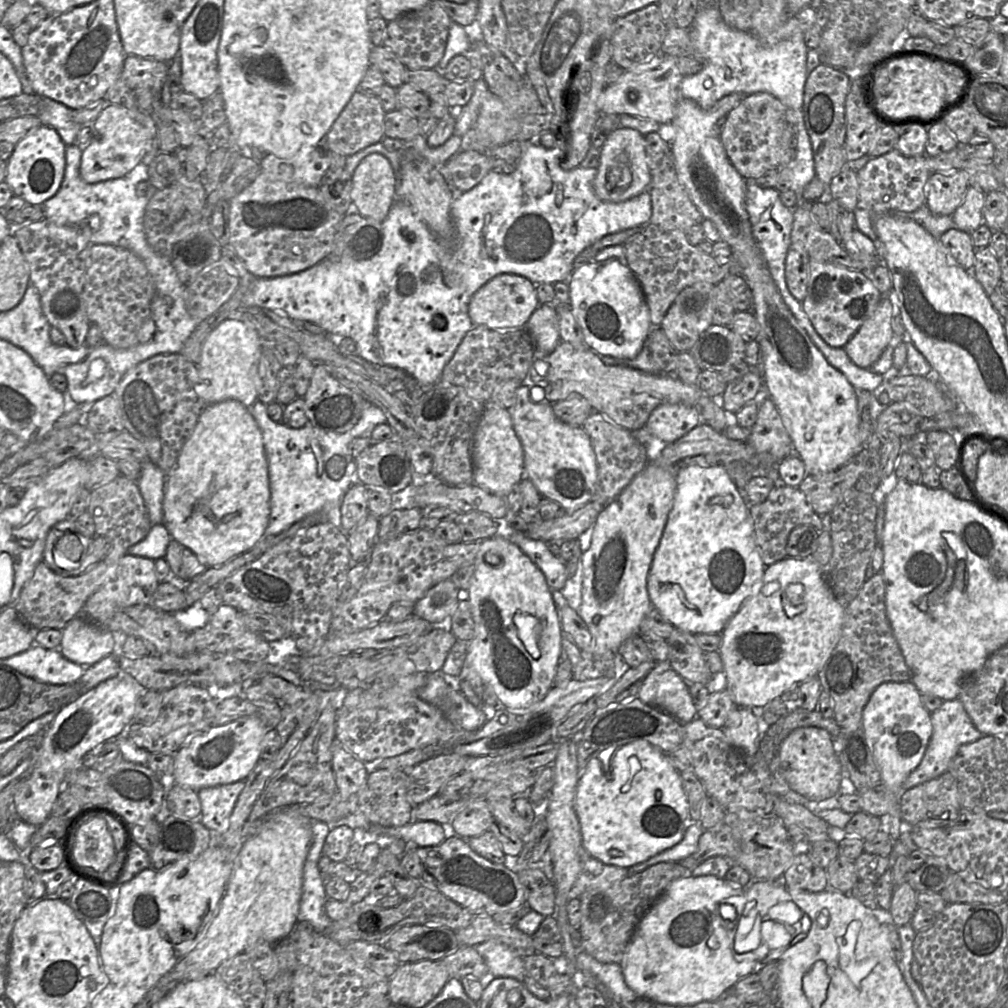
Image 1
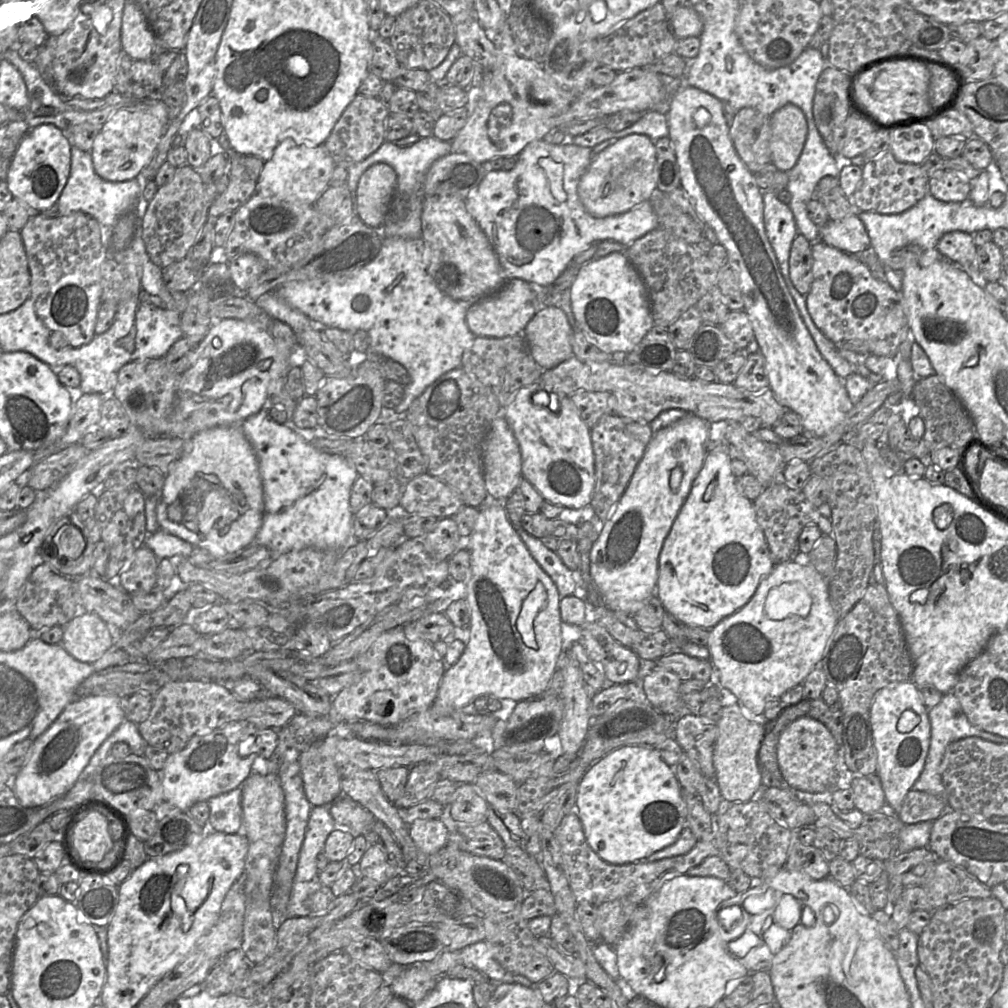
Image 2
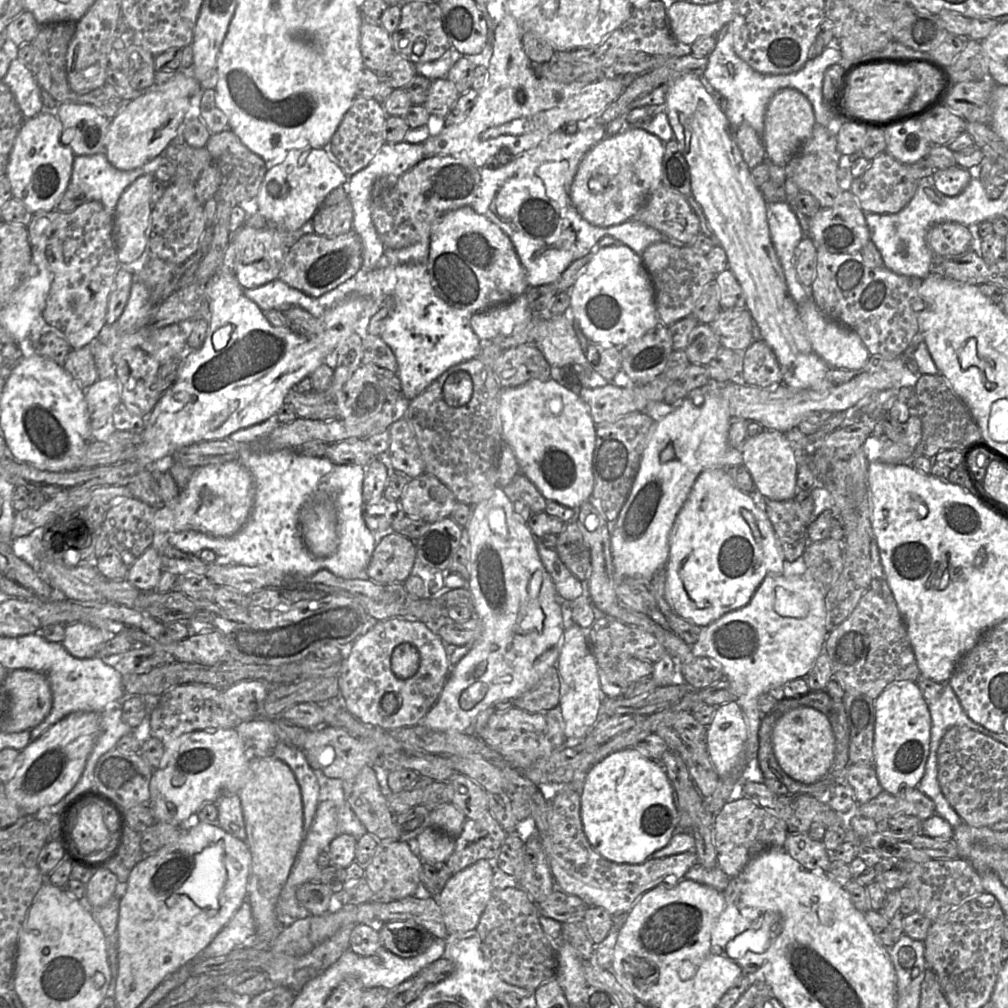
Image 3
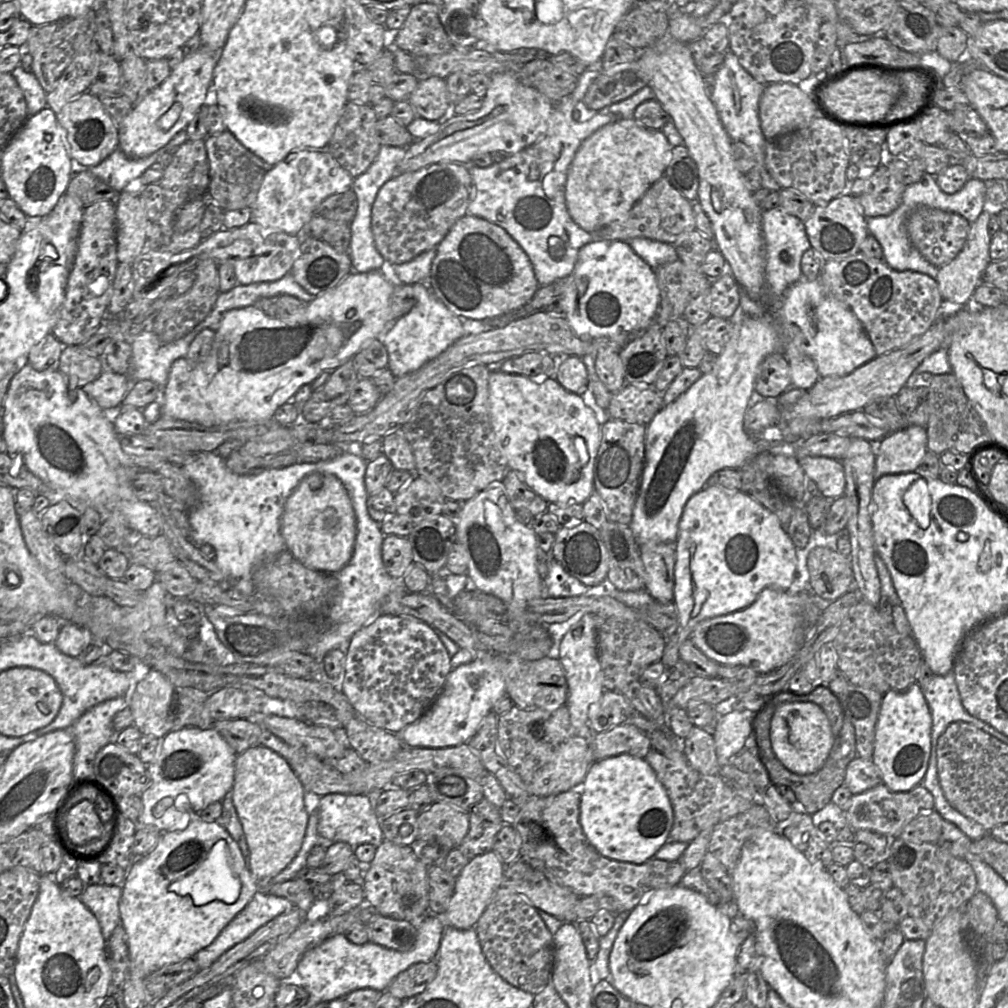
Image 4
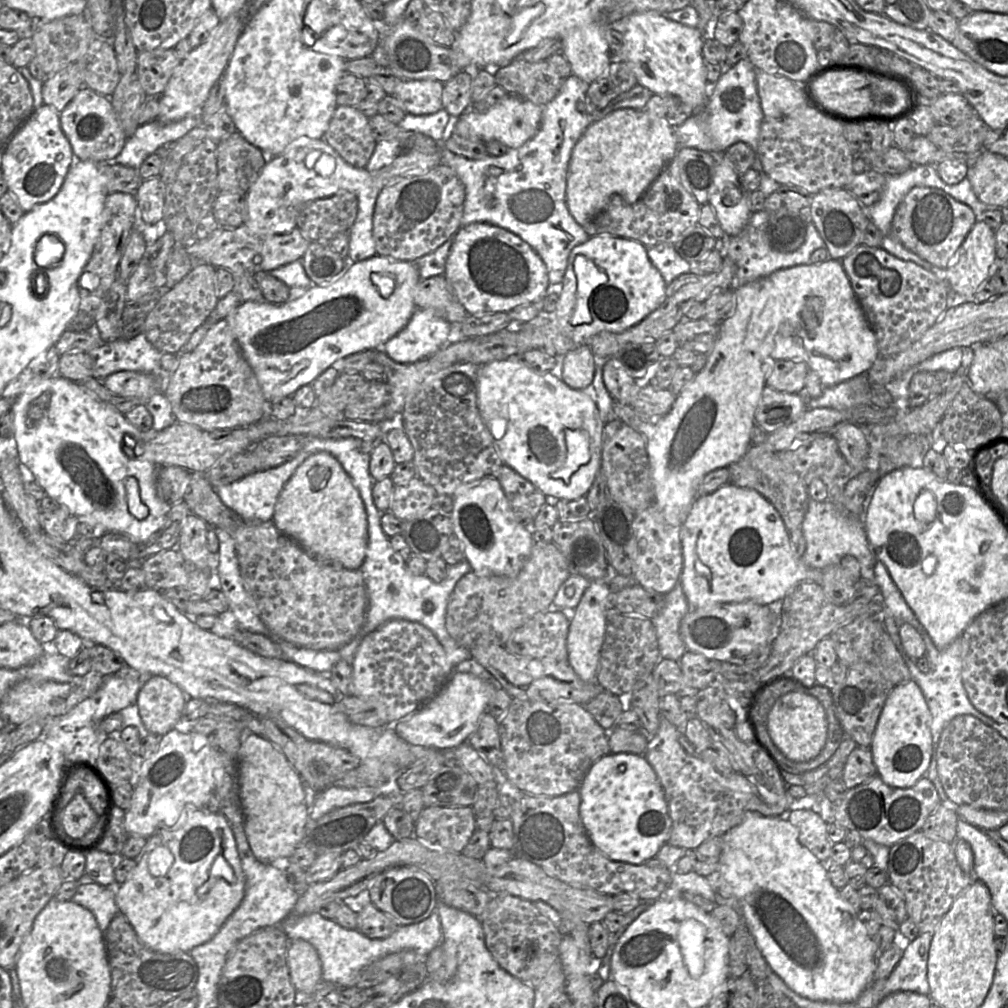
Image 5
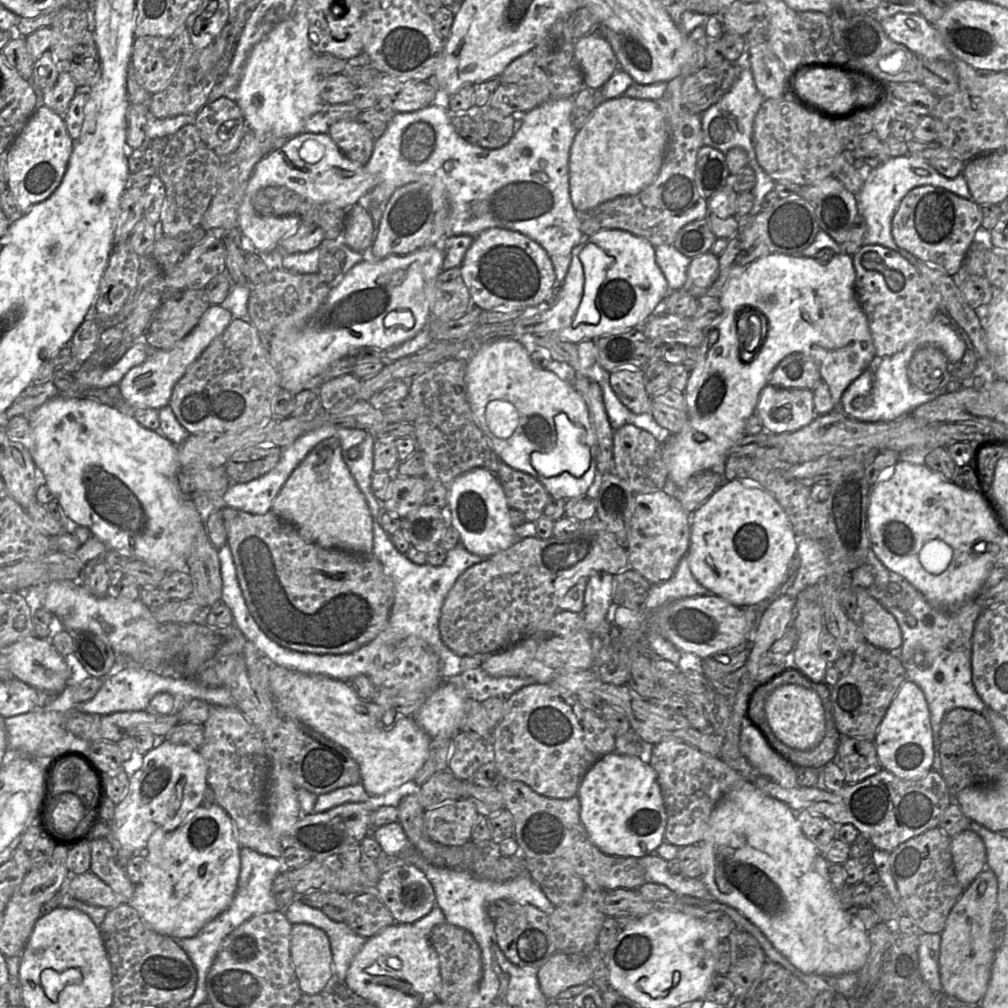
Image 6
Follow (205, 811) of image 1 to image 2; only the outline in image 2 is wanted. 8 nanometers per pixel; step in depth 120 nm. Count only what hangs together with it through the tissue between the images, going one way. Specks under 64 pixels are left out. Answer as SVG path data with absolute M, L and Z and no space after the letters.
M242 785L208 801L211 827L221 833L237 834L242 824Z

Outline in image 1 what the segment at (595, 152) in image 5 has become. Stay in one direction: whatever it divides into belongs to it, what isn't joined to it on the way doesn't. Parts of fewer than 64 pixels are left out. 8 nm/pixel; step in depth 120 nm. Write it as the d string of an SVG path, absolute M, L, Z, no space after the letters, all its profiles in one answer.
M632 128L613 130L600 150L597 175L593 181L596 196L607 202L623 202L649 190L652 181L644 136Z

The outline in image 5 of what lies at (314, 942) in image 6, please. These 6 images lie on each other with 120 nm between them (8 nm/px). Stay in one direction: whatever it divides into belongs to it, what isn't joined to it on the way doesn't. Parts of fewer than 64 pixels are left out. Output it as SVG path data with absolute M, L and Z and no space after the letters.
M291 940L287 965L291 982L298 992L310 992L323 981L318 953L313 945L305 940Z

